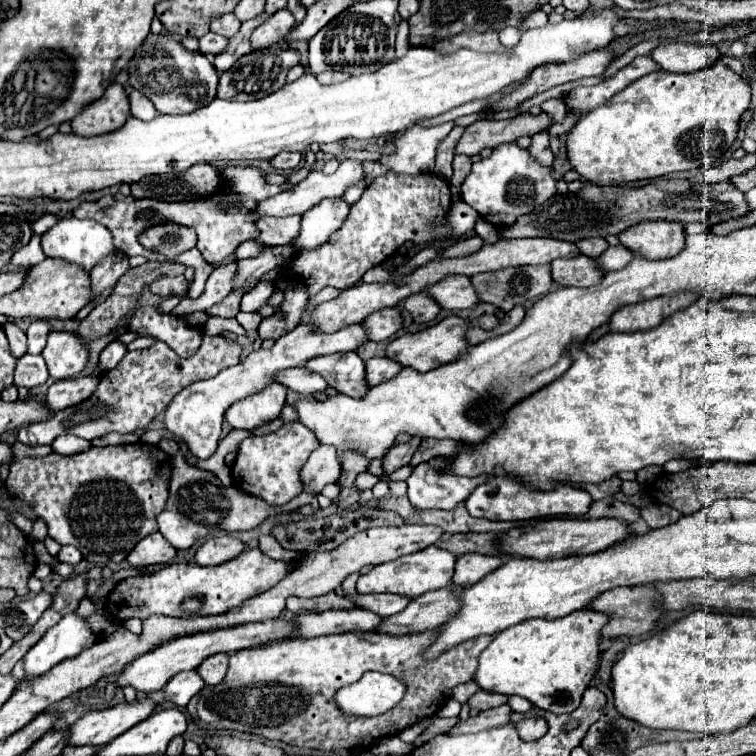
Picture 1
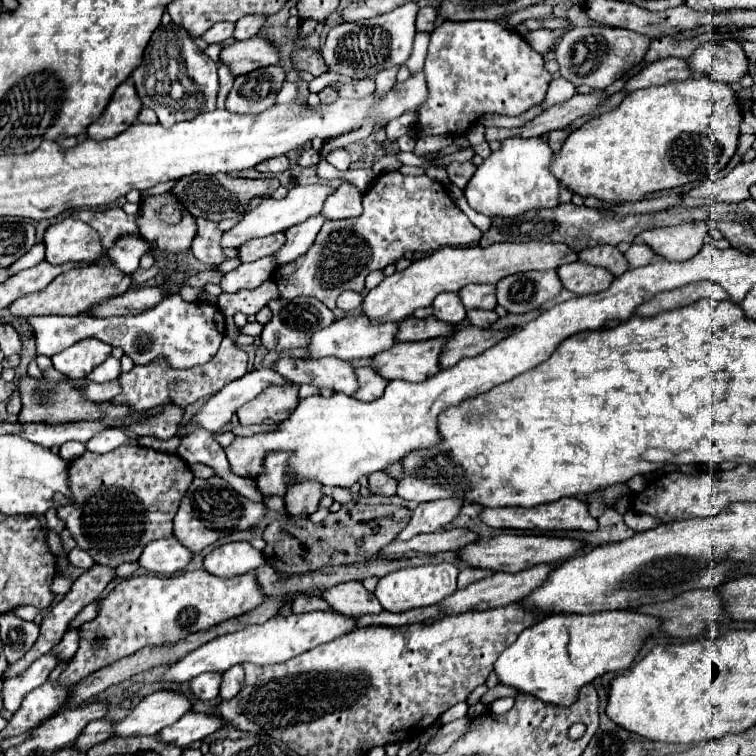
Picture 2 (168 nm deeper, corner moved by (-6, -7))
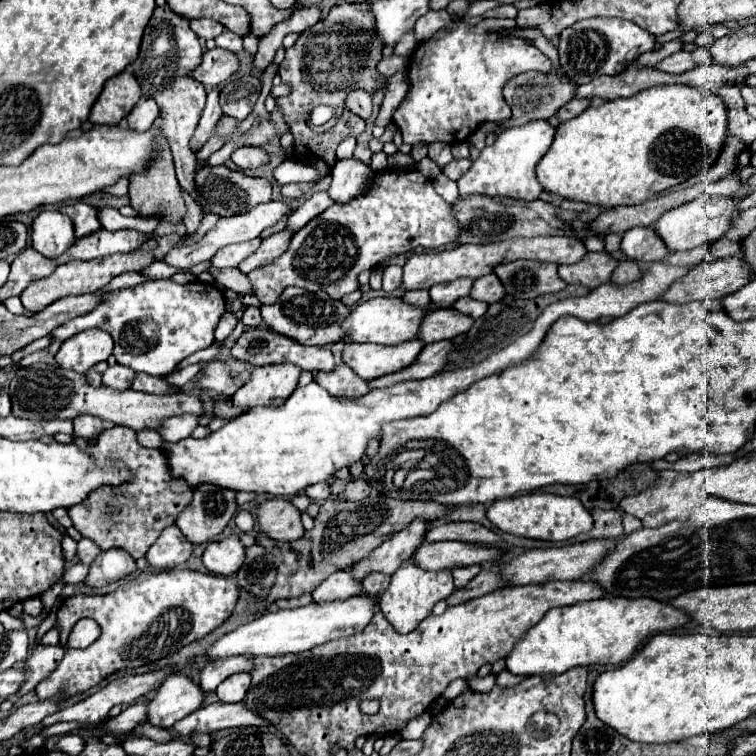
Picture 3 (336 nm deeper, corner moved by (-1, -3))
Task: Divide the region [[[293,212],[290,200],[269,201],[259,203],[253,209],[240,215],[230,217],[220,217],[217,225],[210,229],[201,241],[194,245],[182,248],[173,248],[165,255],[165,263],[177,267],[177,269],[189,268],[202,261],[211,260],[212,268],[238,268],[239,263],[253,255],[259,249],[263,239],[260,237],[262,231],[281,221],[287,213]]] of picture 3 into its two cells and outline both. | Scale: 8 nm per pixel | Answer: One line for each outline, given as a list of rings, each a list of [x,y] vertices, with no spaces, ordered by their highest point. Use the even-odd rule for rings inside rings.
[[[290,200],[284,201],[269,201],[265,203],[259,203],[253,209],[240,215],[234,215],[230,217],[220,217],[217,221],[217,225],[210,229],[208,233],[201,241],[195,243],[194,245],[184,246],[182,248],[173,248],[165,255],[165,263],[177,267],[177,269],[189,268],[192,265],[197,265],[197,263],[202,263],[202,261],[212,260],[212,257],[219,252],[222,247],[227,245],[232,245],[234,243],[242,243],[244,241],[249,241],[250,239],[256,239],[260,237],[262,231],[275,225],[278,221],[281,221],[287,213],[293,212],[293,207],[291,207]]]
[[[257,237],[242,243],[234,243],[222,247],[222,249],[212,257],[212,268],[238,268],[239,263],[253,255],[259,249],[263,239]]]

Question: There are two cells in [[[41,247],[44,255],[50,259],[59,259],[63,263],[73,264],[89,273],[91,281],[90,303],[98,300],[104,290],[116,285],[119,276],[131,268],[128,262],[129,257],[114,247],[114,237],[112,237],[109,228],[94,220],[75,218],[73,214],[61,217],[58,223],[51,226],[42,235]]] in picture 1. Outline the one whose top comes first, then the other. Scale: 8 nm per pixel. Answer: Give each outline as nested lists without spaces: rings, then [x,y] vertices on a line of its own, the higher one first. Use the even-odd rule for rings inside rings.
[[[73,214],[61,217],[58,223],[42,235],[41,247],[44,255],[50,259],[59,259],[63,263],[73,264],[88,273],[117,251],[109,228],[94,220],[75,218]]]
[[[114,251],[114,255],[89,272],[91,281],[91,297],[89,302],[94,302],[100,298],[104,290],[108,290],[116,285],[119,276],[122,276],[127,269],[130,269],[129,257],[123,255],[123,252]]]

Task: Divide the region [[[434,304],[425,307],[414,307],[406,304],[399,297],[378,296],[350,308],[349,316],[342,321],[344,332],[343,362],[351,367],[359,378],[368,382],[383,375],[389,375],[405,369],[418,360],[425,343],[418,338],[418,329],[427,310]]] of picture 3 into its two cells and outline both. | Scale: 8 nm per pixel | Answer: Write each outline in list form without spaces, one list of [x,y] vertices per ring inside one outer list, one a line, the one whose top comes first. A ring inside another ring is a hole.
[[[378,296],[350,308],[349,316],[342,321],[344,343],[368,343],[377,345],[399,345],[403,341],[418,339],[418,329],[427,310],[434,304],[425,307],[414,307],[406,304],[399,297]]]
[[[419,338],[392,346],[350,342],[344,344],[343,362],[351,367],[359,378],[368,382],[409,367],[418,360],[420,351],[425,346]]]

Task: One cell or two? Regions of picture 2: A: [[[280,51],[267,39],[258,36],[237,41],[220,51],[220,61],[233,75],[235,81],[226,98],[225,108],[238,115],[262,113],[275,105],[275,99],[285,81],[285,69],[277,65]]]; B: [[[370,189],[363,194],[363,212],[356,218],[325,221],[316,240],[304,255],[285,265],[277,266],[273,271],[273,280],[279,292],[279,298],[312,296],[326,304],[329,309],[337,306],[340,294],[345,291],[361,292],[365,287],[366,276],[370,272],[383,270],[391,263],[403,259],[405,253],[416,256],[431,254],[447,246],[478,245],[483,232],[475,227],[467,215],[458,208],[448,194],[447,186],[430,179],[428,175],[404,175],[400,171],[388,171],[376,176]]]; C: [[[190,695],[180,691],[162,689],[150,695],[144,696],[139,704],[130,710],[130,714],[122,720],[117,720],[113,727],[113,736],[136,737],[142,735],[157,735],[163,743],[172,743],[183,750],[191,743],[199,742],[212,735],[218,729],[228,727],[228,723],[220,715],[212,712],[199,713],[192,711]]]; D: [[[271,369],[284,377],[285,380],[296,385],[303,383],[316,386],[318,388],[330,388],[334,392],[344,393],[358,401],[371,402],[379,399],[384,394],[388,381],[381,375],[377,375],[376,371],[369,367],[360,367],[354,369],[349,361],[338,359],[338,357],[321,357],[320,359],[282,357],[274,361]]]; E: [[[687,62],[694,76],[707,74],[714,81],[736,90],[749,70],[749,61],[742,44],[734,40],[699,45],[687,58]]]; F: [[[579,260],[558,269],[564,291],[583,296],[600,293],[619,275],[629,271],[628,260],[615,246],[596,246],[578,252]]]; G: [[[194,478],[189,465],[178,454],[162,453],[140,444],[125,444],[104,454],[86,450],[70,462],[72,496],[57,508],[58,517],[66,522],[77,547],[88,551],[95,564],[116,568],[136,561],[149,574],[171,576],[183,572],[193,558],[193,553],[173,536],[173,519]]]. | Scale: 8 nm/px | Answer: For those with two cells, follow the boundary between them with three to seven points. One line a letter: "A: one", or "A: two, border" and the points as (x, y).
A: two, border (276, 64), (256, 68), (234, 77)
B: one
C: two, border (190, 710), (173, 722), (156, 734)
D: two, border (355, 369), (353, 372), (357, 387), (350, 395)
E: one
F: two, border (579, 260), (606, 268), (615, 277)
G: two, border (172, 536), (152, 540), (141, 551), (137, 558), (138, 561)

